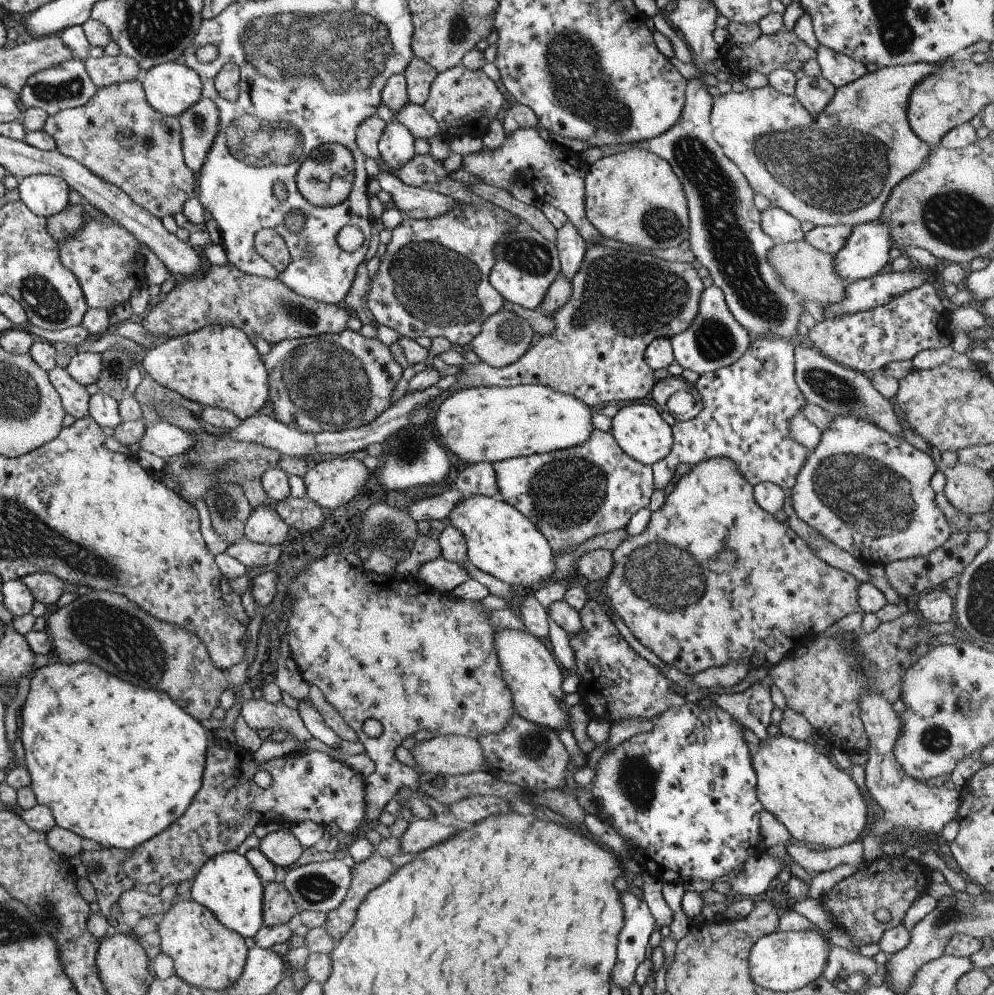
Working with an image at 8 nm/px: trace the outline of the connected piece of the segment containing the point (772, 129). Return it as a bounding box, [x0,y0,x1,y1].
[710,63,939,228]

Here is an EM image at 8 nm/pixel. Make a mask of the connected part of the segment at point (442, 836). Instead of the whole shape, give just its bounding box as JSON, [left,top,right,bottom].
[399,818,456,854]

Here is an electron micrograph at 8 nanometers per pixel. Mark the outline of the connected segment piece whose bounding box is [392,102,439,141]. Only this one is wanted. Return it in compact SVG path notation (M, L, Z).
M409 102L393 114L392 120L405 126L413 139L421 138L421 140L428 141L438 134L437 122L425 112L422 106L416 106Z

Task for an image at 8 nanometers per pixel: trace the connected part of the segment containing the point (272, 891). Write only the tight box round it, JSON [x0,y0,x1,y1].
[261,882,298,928]

